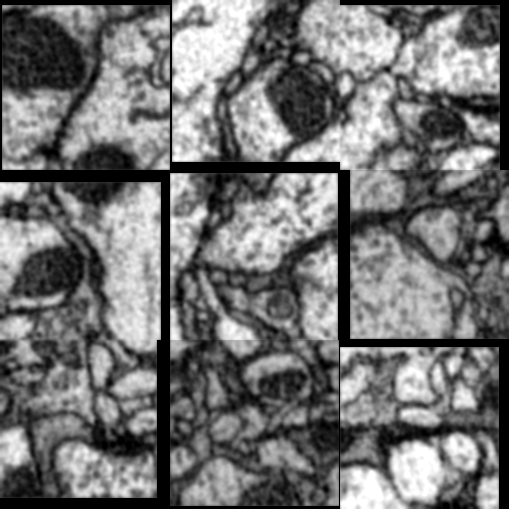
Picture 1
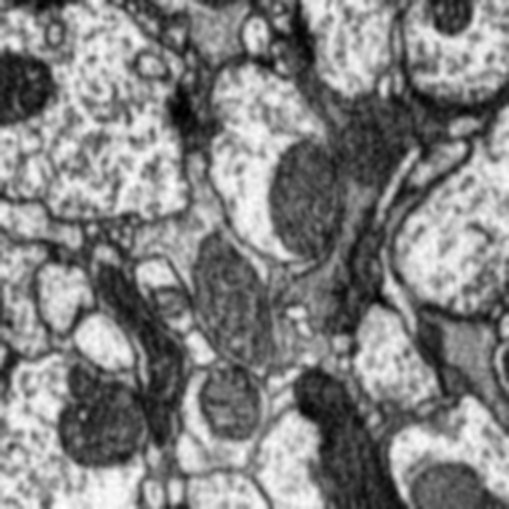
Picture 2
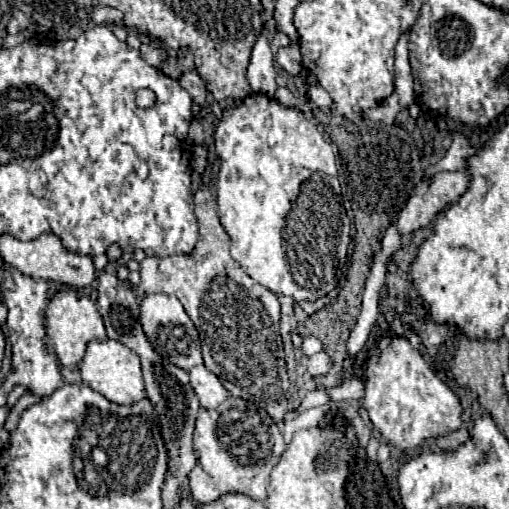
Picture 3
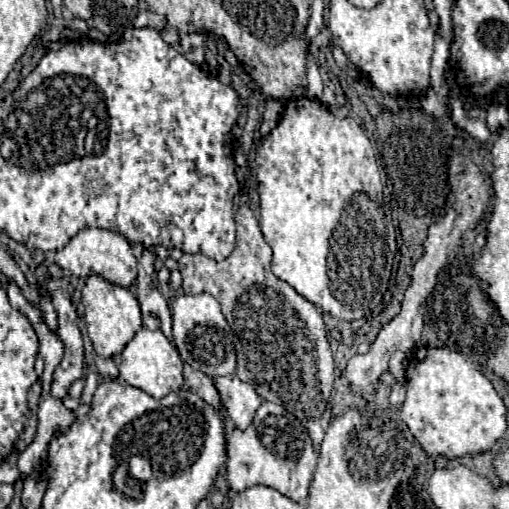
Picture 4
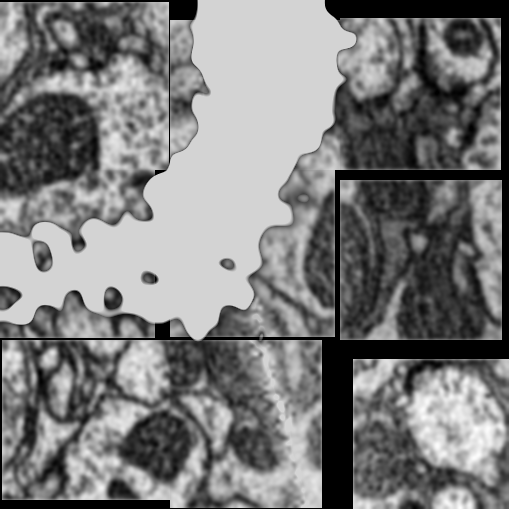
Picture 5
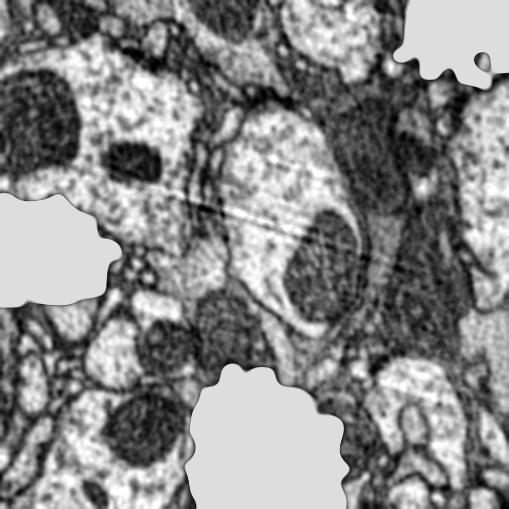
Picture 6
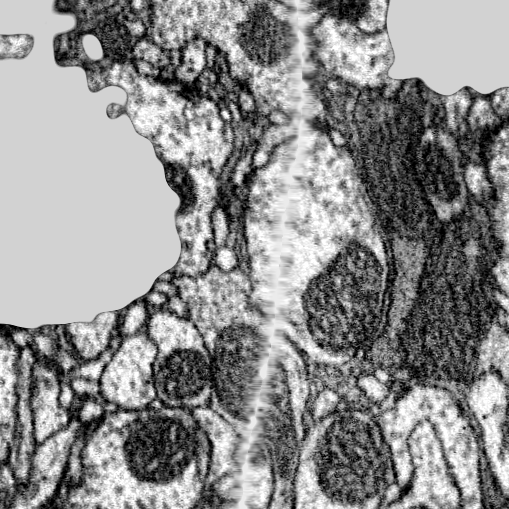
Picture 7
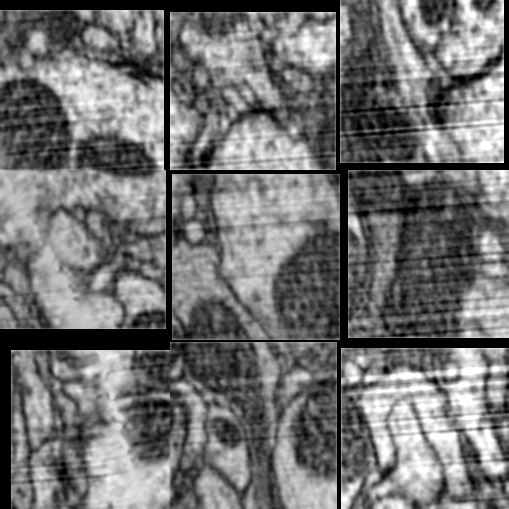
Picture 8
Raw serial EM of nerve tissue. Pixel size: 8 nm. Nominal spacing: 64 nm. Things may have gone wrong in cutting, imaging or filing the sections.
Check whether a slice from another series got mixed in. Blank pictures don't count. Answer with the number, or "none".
1

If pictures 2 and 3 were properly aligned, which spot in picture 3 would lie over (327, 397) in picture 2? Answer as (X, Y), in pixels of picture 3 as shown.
(339, 427)

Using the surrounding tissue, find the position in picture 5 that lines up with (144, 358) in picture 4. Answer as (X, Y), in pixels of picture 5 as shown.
(137, 368)

